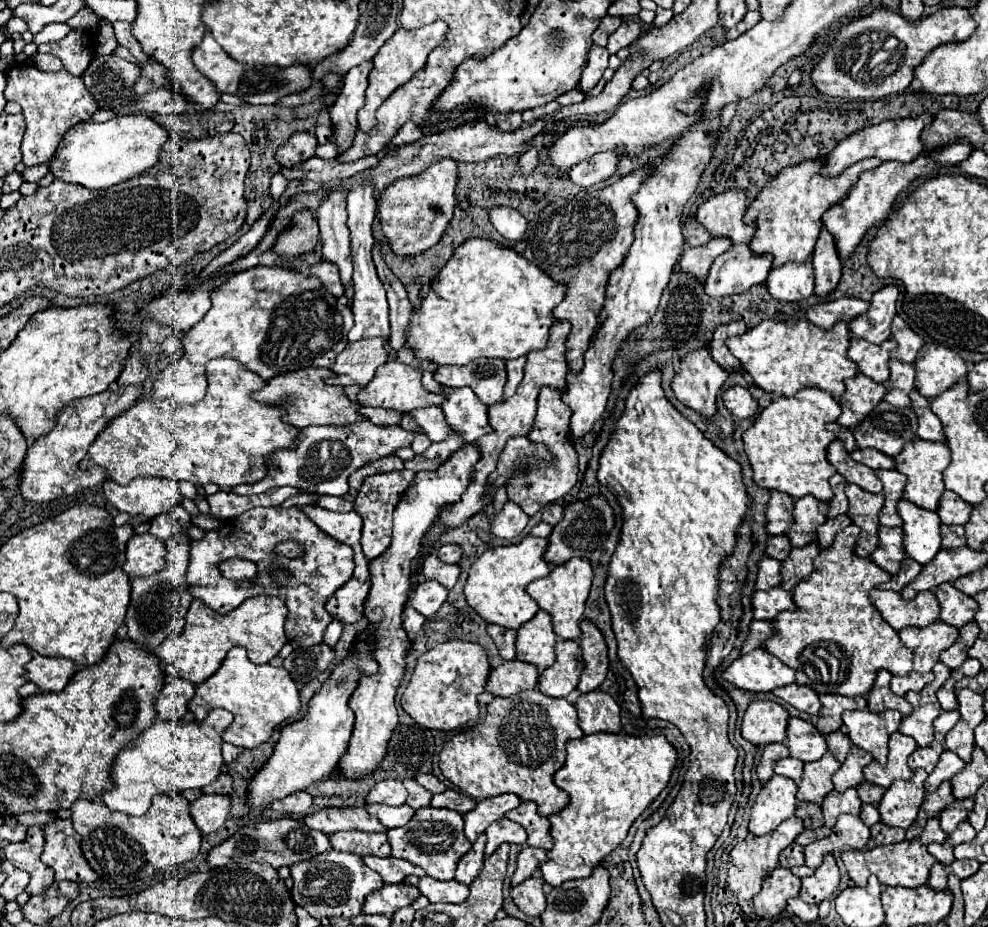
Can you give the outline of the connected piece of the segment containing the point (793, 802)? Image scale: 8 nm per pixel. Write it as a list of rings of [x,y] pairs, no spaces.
[[[773,775],[769,779],[761,793],[757,795],[753,807],[751,807],[751,817],[749,817],[749,831],[753,835],[767,835],[773,829],[779,827],[785,819],[795,815],[797,809],[797,783]]]

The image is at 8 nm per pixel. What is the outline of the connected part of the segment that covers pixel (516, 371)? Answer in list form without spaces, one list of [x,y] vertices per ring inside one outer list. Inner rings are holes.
[[[525,357],[507,361],[507,383],[505,383],[505,397],[503,397],[503,401],[509,399],[517,391],[519,383],[523,379],[523,365],[525,365]]]

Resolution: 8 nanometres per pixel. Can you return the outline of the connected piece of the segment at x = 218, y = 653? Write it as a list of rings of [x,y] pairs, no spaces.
[[[263,595],[251,597],[245,603],[241,603],[235,611],[229,611],[225,615],[215,613],[203,601],[193,599],[185,615],[183,631],[179,635],[169,637],[157,649],[155,655],[163,659],[167,665],[173,665],[183,679],[191,683],[203,683],[221,667],[227,651],[233,645],[245,647],[247,657],[253,663],[269,663],[287,643],[285,629],[283,629],[285,619],[287,619],[287,607],[279,597],[263,597]]]

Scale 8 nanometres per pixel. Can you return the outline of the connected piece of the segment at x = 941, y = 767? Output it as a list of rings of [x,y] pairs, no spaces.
[[[943,751],[943,755],[941,755],[937,767],[933,769],[933,773],[931,773],[931,775],[927,777],[927,781],[925,781],[925,791],[927,791],[927,793],[937,791],[937,787],[939,787],[943,781],[951,779],[951,777],[953,777],[955,773],[959,773],[963,767],[965,767],[965,763],[963,763],[953,751]]]

